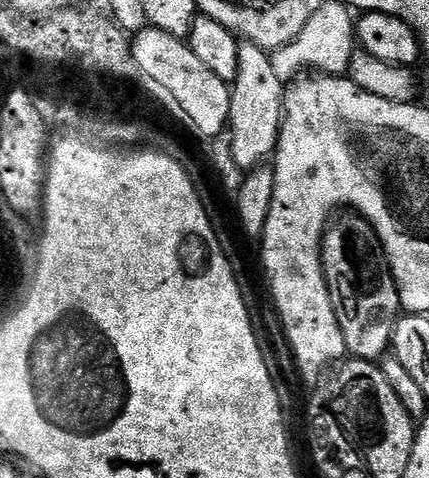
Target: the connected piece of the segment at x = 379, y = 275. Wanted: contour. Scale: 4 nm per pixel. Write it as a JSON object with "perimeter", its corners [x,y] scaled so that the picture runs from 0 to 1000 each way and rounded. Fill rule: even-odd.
{"perimeter":[[[795,437],[758,469],[758,492],[748,498],[748,561],[758,573],[758,594],[800,697],[807,736],[825,751],[853,751],[879,759],[909,741],[916,722],[916,690],[937,657],[925,592],[916,586],[916,565],[897,536],[888,498],[858,462],[821,437]]]}

